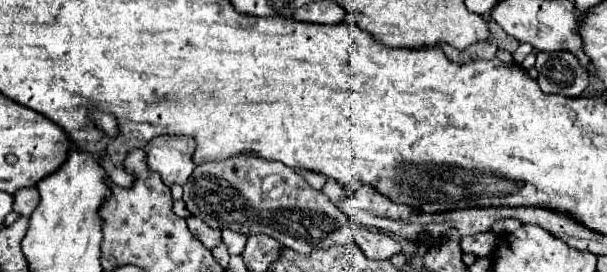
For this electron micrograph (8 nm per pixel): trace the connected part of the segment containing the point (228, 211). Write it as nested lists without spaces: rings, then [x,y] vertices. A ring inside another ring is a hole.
[[[238,156],[222,162],[206,162],[194,168],[190,182],[184,186],[184,202],[188,204],[188,212],[200,220],[204,220],[210,228],[230,228],[240,234],[268,234],[282,242],[284,246],[292,248],[298,254],[310,254],[312,250],[326,250],[330,246],[346,246],[354,242],[360,250],[372,250],[374,252],[374,234],[370,234],[368,228],[362,228],[354,224],[352,220],[342,214],[338,206],[334,206],[322,192],[314,190],[296,170],[282,166],[280,162],[266,162],[264,158],[252,158],[252,156]],[[268,176],[278,176],[284,190],[280,198],[270,198],[264,190],[262,184]]]

